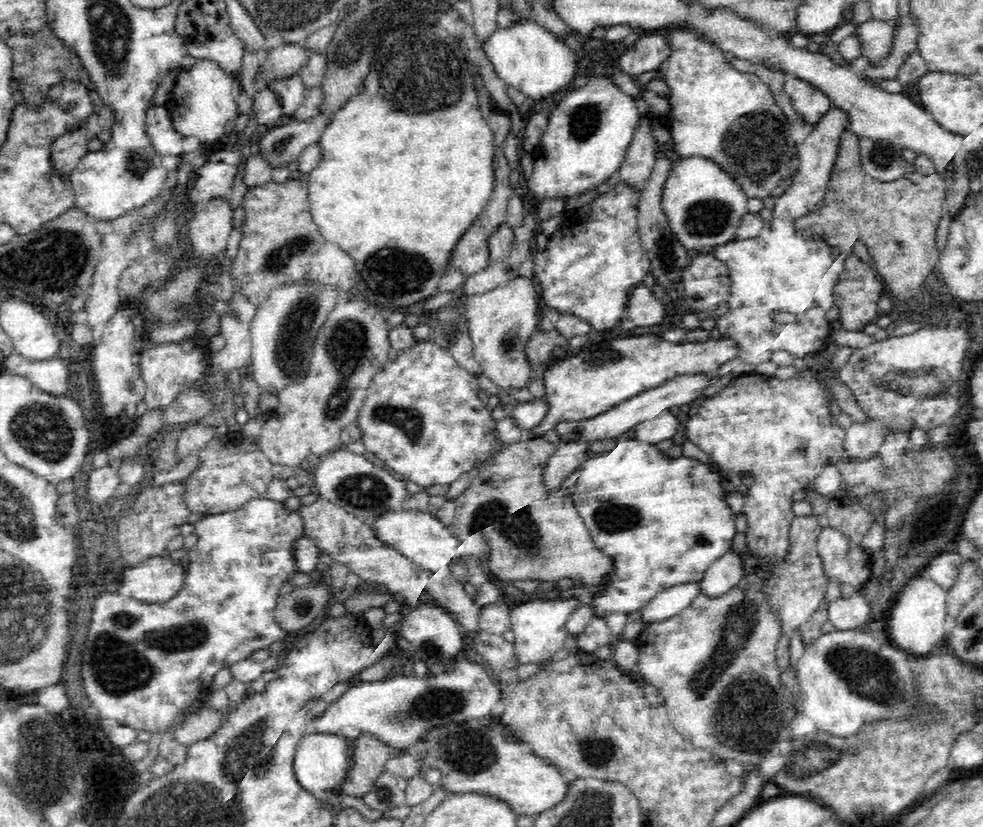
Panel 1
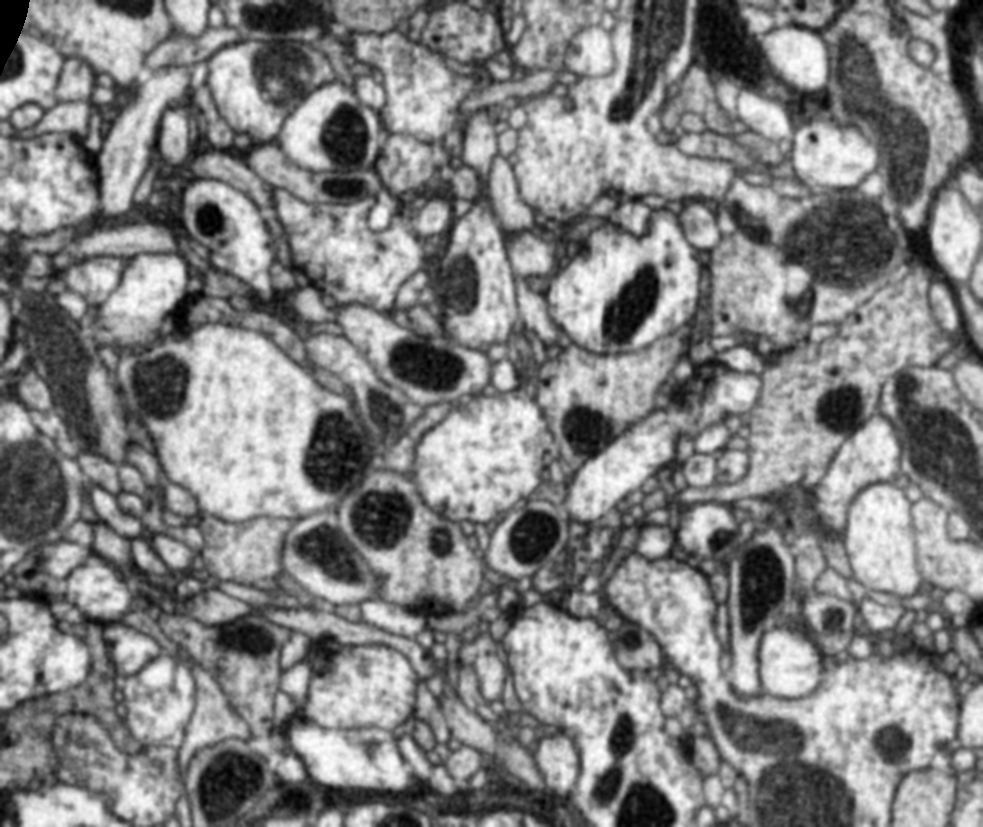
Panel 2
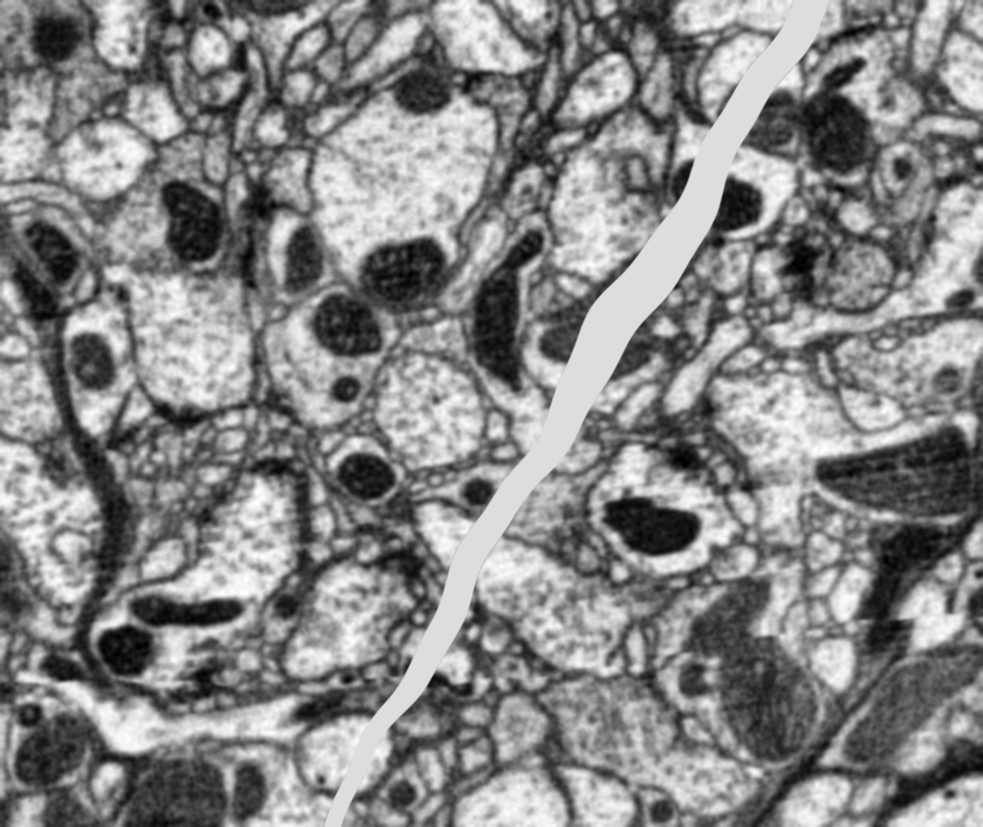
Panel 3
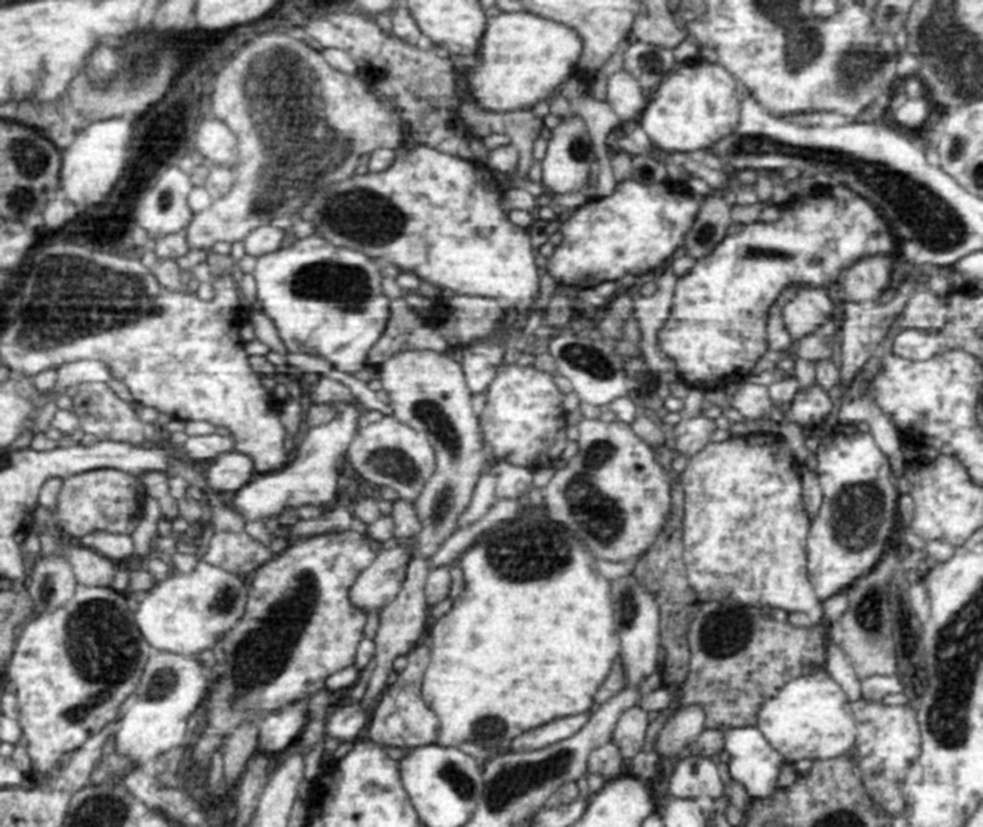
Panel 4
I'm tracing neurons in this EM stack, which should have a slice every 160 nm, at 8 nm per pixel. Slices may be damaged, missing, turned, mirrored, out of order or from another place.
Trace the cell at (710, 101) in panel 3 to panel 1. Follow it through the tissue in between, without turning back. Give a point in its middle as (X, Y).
(731, 116)

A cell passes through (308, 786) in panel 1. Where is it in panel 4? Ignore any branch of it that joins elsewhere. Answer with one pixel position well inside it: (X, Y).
(696, 105)

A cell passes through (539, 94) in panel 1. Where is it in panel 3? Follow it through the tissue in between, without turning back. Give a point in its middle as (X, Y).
(477, 40)

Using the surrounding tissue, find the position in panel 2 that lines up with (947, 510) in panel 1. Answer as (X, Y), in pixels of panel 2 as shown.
(705, 8)

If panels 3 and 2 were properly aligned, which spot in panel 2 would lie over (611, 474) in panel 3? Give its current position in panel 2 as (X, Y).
(574, 311)

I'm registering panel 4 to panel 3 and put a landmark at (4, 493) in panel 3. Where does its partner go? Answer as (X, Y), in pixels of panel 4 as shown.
(967, 404)

